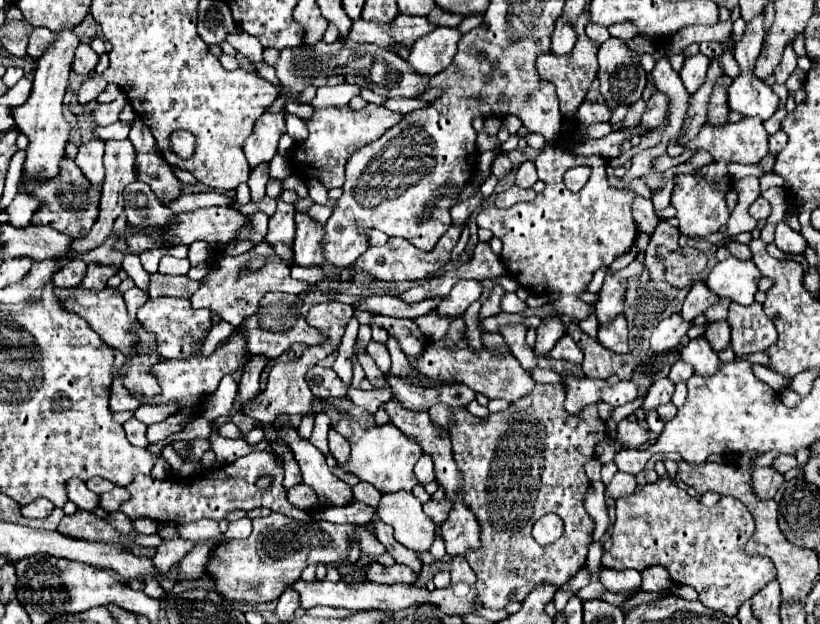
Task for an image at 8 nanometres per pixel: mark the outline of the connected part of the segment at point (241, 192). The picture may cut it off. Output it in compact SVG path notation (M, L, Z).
M242 183L236 188L236 205L235 209L239 210L239 208L251 200L250 189L247 183Z

